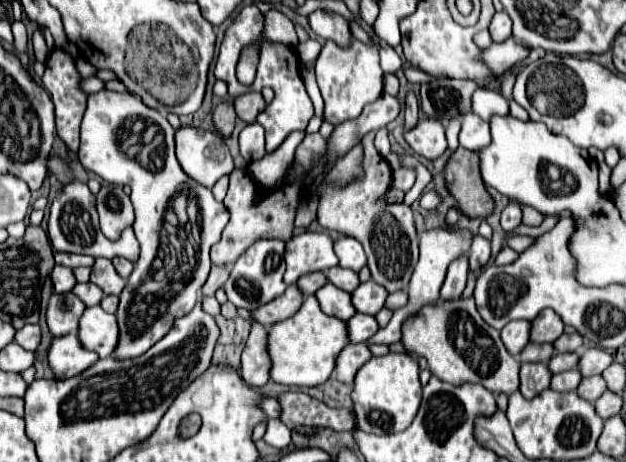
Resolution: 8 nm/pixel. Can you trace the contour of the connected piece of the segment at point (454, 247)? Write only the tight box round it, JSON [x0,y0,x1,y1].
[368,227,474,345]

